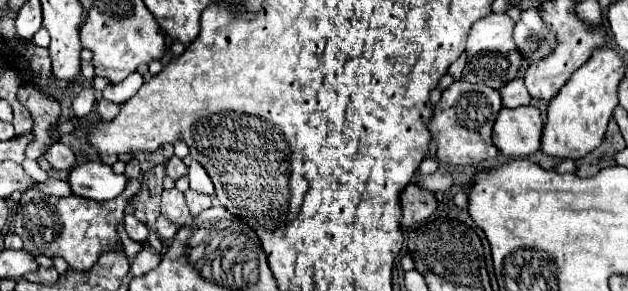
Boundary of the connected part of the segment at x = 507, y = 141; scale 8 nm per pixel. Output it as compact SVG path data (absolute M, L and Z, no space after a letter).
M535 105L501 109L493 125L493 143L507 157L527 157L541 147L543 117Z

